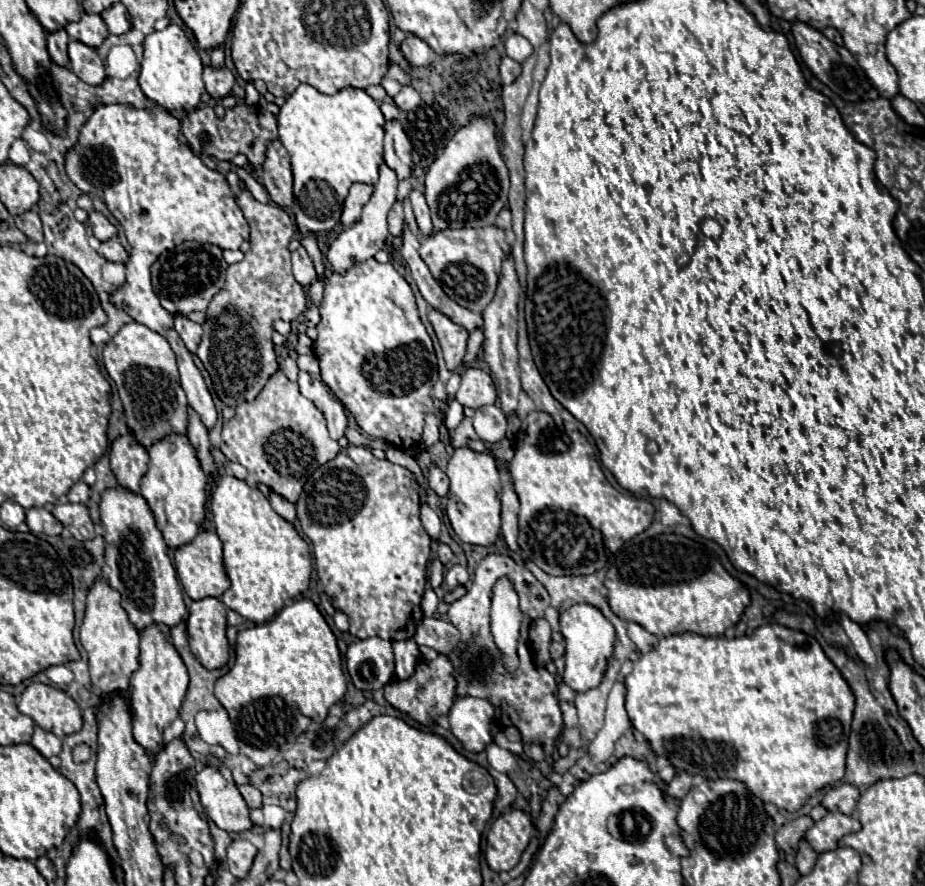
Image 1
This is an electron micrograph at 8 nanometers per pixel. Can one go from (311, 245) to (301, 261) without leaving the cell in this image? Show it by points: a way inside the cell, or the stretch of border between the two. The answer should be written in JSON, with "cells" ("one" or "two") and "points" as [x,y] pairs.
{"cells":"two","points":[[302,246],[305,247],[305,250],[308,252],[308,255],[312,257],[313,262],[315,263],[315,270],[317,276]]}

